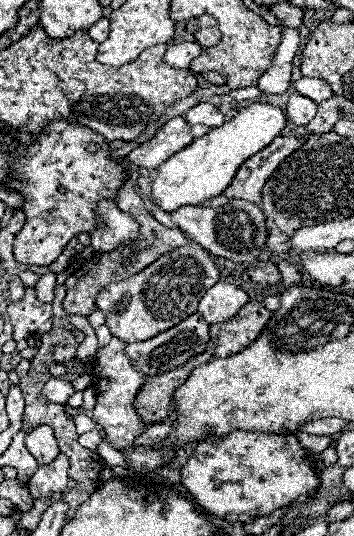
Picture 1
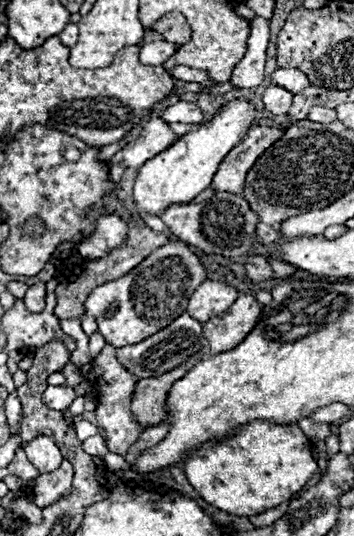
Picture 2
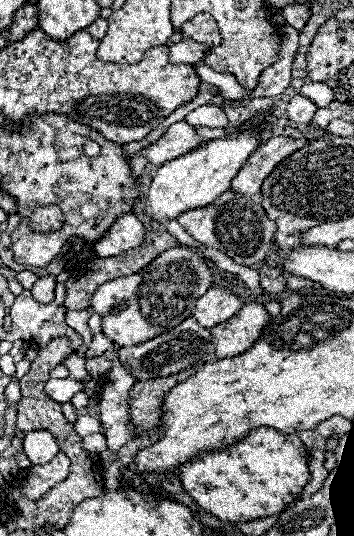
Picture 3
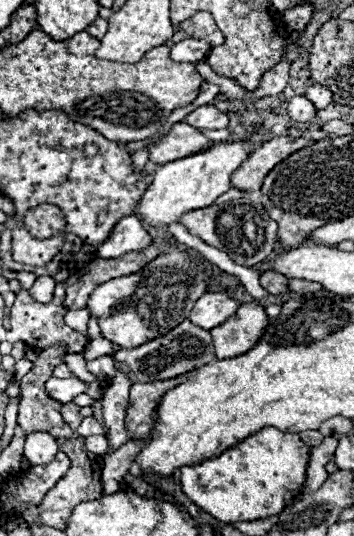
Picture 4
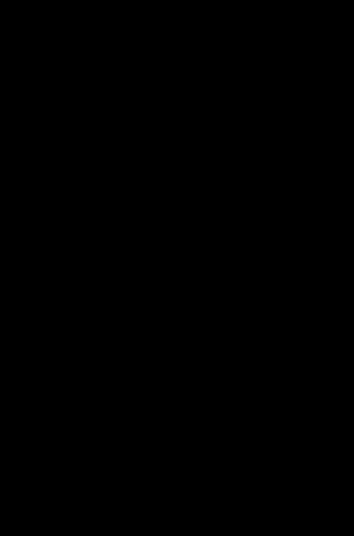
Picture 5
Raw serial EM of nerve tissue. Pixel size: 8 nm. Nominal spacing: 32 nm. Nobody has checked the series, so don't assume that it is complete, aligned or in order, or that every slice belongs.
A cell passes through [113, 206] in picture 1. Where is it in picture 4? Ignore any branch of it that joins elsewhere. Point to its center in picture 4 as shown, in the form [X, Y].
[128, 235]

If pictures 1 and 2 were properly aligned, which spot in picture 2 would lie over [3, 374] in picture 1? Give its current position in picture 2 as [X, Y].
[0, 386]

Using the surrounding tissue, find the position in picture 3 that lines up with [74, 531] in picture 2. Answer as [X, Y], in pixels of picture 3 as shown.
[65, 524]

